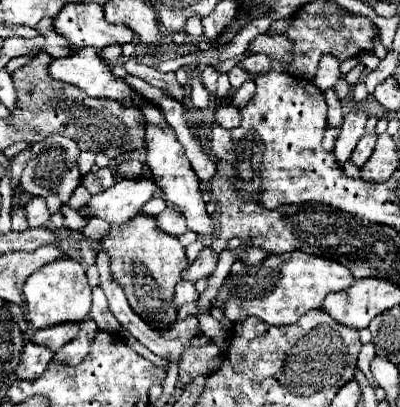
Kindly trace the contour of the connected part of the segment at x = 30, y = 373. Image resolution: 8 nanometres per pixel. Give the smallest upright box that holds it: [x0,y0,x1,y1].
[16,342,52,380]

